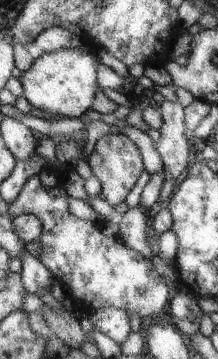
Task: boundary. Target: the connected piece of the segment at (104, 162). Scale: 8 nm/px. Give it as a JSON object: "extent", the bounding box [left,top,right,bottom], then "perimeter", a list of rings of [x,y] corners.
{"extent":[88,132,145,206],"perimeter":[[[120,132],[102,135],[97,140],[88,161],[93,168],[94,176],[100,181],[100,194],[103,194],[105,200],[115,206],[125,202],[127,194],[137,184],[139,176],[145,172],[145,160],[143,160],[143,154],[141,154],[139,146]]]}

